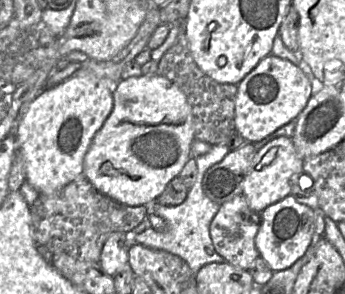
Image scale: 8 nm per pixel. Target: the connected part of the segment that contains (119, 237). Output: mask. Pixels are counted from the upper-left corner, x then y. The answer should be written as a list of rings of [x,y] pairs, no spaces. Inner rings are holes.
[[[115,232],[109,235],[105,241],[99,264],[105,274],[114,276],[117,272],[128,264],[128,252],[133,244],[134,232]]]

